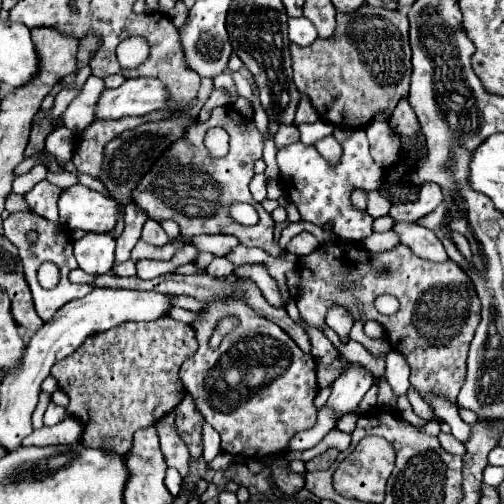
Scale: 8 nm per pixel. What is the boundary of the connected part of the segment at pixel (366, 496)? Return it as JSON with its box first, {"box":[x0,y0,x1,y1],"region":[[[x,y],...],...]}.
{"box":[335,438,395,502],"region":[[[363,438],[355,450],[335,472],[335,490],[345,498],[357,498],[363,502],[381,502],[385,496],[385,484],[395,468],[395,450],[383,438]]]}

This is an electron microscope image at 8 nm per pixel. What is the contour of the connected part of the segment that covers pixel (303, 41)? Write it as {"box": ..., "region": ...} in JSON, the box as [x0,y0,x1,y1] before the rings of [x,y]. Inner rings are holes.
{"box":[289,18,317,46],"region":[[[289,18],[289,40],[297,46],[311,46],[317,40],[317,30],[307,18]]]}

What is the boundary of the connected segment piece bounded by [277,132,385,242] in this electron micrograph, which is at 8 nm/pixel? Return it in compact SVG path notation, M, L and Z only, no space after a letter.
M353 132L343 142L343 154L337 164L327 162L315 150L315 146L307 146L303 142L281 148L277 152L277 164L281 172L281 186L289 202L297 206L301 220L317 226L329 224L341 242L359 242L371 236L373 218L351 204L351 194L355 190L371 192L377 190L385 180L385 168L379 166L369 154L369 142L365 132Z

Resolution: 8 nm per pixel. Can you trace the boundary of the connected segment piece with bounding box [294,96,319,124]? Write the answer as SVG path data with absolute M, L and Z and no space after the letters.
M303 96L294 120L303 120L303 122L308 122L309 124L313 124L313 122L319 120L319 114L315 112L315 108L311 108L311 102L307 100L307 96Z

